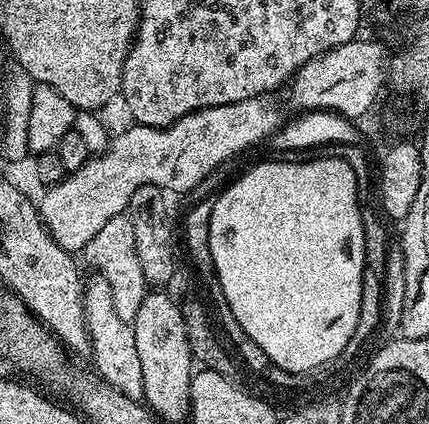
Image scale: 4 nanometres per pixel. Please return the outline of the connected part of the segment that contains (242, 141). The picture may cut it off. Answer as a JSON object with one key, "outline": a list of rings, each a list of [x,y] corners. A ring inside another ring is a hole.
{"outline":[[[261,96],[195,110],[170,126],[129,125],[128,130],[113,135],[104,154],[89,157],[82,168],[43,191],[38,209],[44,226],[60,247],[76,254],[83,251],[107,220],[129,209],[134,192],[142,185],[188,194],[204,176],[223,167],[232,156],[268,137],[269,141],[279,131],[286,115],[274,99]]]}

